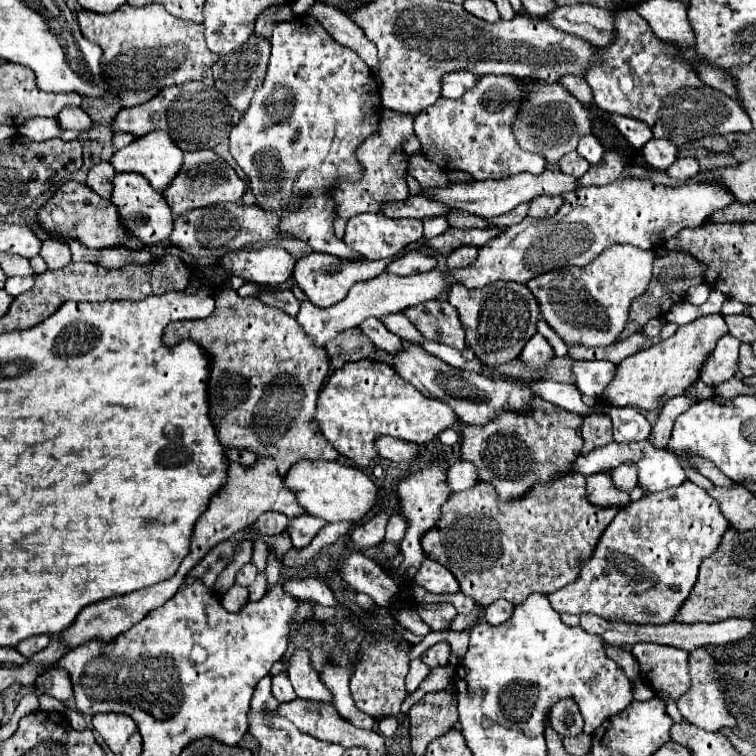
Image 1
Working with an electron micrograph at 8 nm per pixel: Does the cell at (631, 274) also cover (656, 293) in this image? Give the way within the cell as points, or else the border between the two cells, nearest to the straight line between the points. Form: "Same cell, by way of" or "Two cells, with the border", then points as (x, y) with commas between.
Two cells, with the border (617, 342), (620, 333), (622, 333), (628, 322), (631, 304), (640, 295), (643, 295), (649, 287), (653, 277), (653, 264), (657, 257)

